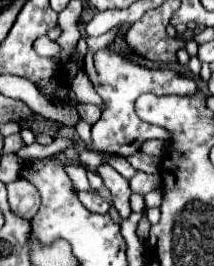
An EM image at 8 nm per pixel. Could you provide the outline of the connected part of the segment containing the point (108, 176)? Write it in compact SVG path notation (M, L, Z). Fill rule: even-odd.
M101 165L97 171L99 171L105 187L111 193L111 203L117 207L119 215L129 217L129 213L131 213L131 209L129 209L129 195L131 195L129 181L125 177L119 177L119 173L115 173L115 169L111 165Z

